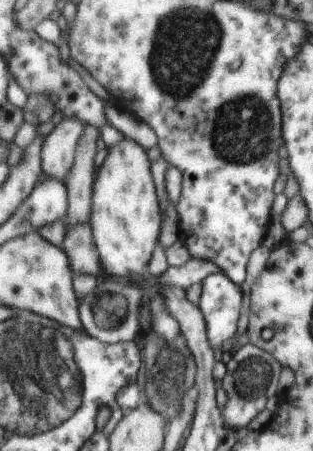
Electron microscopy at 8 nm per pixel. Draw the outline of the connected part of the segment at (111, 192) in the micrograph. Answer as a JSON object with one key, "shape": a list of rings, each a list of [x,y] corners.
{"shape":[[[122,138],[117,144],[108,148],[108,155],[100,165],[93,185],[93,206],[91,226],[93,238],[101,255],[104,269],[112,275],[132,277],[139,275],[144,267],[148,267],[153,259],[154,250],[160,241],[163,227],[161,201],[158,197],[157,184],[154,181],[153,164],[149,152],[130,138]]]}

